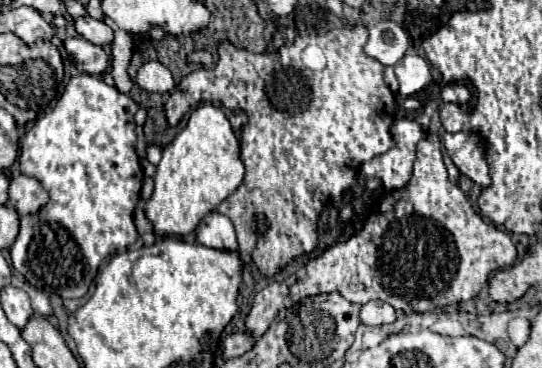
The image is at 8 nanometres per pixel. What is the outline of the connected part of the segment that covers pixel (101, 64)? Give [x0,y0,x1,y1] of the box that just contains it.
[64,37,108,75]

